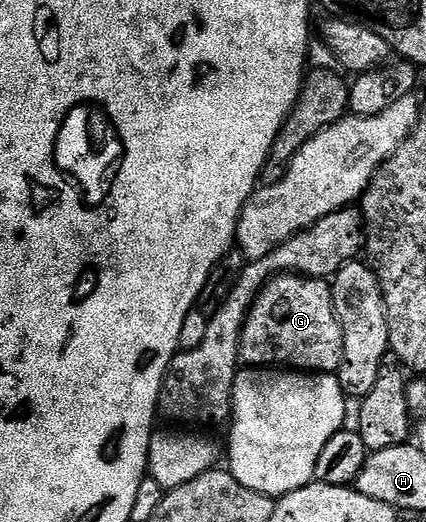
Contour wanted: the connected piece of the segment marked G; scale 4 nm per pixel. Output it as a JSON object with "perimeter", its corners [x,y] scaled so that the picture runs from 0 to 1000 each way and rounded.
{"perimeter":[[[655,525],[615,550],[568,626],[561,692],[592,705],[660,701],[721,716],[784,716],[803,697],[808,640],[784,592],[784,554],[765,536]]]}

